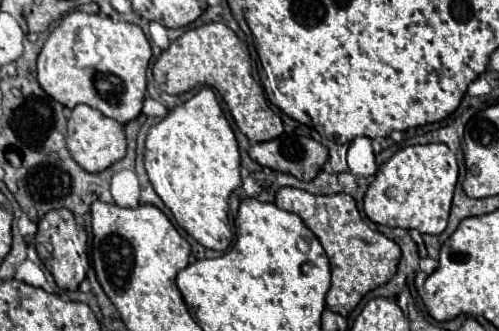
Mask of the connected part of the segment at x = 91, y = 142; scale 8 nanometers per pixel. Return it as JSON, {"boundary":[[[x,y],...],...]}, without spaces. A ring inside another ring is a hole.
{"boundary":[[[80,104],[72,110],[68,118],[68,134],[66,134],[68,152],[88,172],[102,172],[110,168],[114,162],[122,160],[126,154],[126,136],[124,126],[108,116],[104,116],[100,110],[94,110],[86,104]]]}

